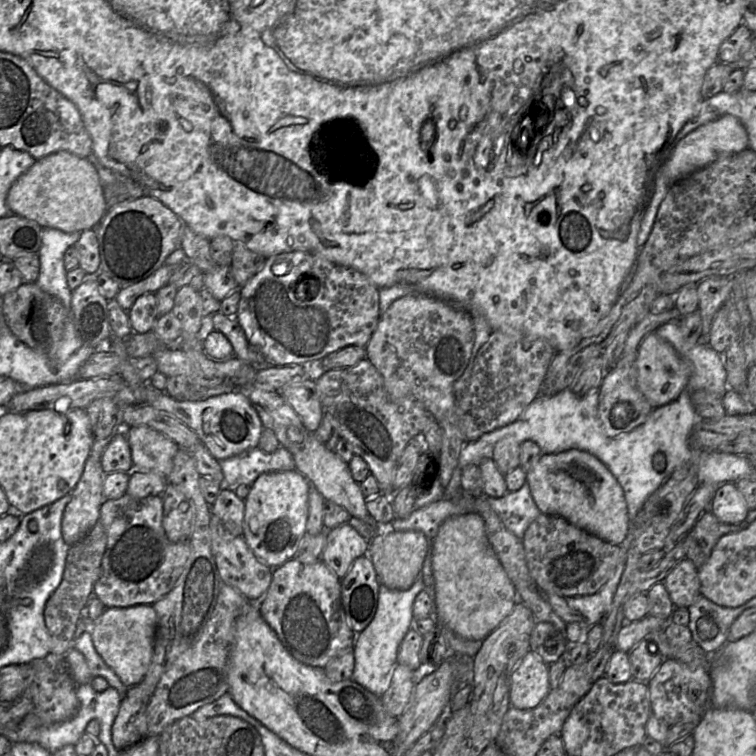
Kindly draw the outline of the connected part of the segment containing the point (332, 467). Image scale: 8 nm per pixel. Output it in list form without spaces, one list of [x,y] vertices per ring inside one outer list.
[[[291,427],[287,430],[287,436],[291,445],[286,449],[293,456],[295,469],[308,479],[325,501],[332,501],[343,507],[351,517],[356,517],[374,527],[375,532],[389,531],[389,525],[377,524],[369,514],[366,508],[367,499],[362,494],[360,484],[353,479],[348,463],[344,462],[334,451],[328,450],[312,432],[304,436],[297,428]]]

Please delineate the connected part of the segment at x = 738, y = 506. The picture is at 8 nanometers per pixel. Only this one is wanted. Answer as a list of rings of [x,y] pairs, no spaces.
[[[734,482],[719,484],[714,492],[710,511],[720,521],[728,524],[746,519],[749,508]]]

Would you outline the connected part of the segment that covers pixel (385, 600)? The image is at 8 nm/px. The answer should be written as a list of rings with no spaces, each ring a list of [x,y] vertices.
[[[421,576],[411,588],[405,591],[392,590],[380,585],[375,616],[370,624],[356,636],[353,648],[355,666],[352,679],[380,698],[388,690],[394,670],[398,665],[397,657],[400,644],[414,625],[414,600],[425,589]]]

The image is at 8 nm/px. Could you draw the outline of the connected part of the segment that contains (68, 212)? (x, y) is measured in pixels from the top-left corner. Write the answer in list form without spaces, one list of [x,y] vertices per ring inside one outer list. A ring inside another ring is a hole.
[[[58,151],[37,160],[17,178],[8,191],[6,203],[12,214],[37,222],[42,228],[66,233],[95,229],[107,206],[98,172],[87,158]]]

